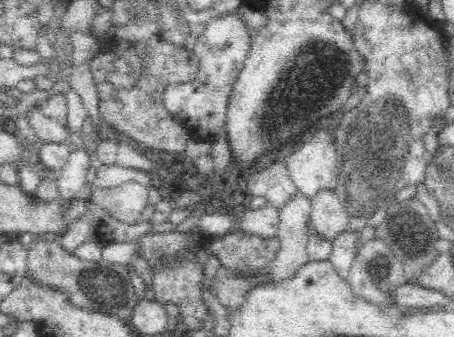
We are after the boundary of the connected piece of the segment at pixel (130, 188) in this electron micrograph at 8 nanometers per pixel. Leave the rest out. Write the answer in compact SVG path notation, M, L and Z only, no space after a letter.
M126 181L112 188L96 187L87 197L119 222L138 224L143 210L149 204L148 192L149 189L142 183Z

